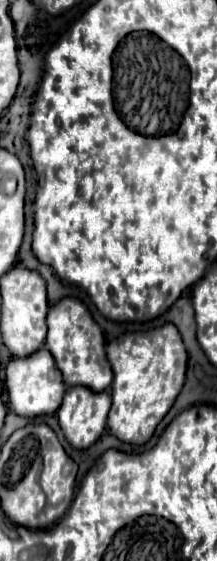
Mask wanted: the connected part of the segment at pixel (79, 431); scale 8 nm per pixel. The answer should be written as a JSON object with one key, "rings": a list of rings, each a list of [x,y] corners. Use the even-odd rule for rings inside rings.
{"rings":[[[67,388],[57,410],[59,426],[73,448],[89,448],[107,426],[111,406],[109,392],[89,392],[89,388]]]}

